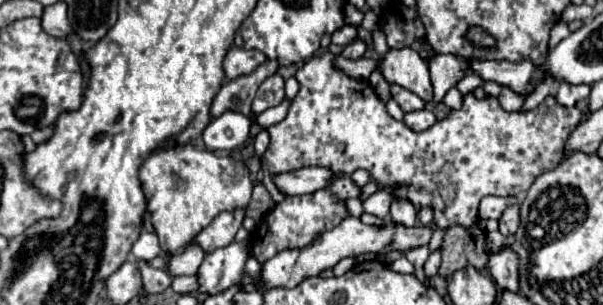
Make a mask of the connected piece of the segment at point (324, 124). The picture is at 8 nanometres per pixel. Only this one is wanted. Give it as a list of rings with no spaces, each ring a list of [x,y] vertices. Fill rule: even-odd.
[[[317,53],[305,61],[297,73],[295,79],[299,79],[299,97],[295,95],[291,101],[287,117],[279,125],[267,129],[271,135],[271,145],[265,153],[269,173],[289,173],[309,165],[329,167],[339,175],[351,175],[355,169],[367,169],[379,187],[393,187],[395,197],[409,199],[417,209],[431,207],[435,213],[433,221],[441,229],[453,225],[471,227],[477,219],[477,205],[485,195],[517,197],[519,193],[525,193],[535,177],[555,169],[563,161],[563,145],[581,121],[581,111],[577,107],[567,109],[553,97],[547,97],[533,111],[507,113],[495,97],[479,101],[469,93],[465,95],[459,111],[451,111],[447,119],[437,121],[427,131],[415,133],[403,121],[397,121],[387,113],[385,103],[375,95],[367,81],[351,79],[345,71],[335,67],[333,53]]]

